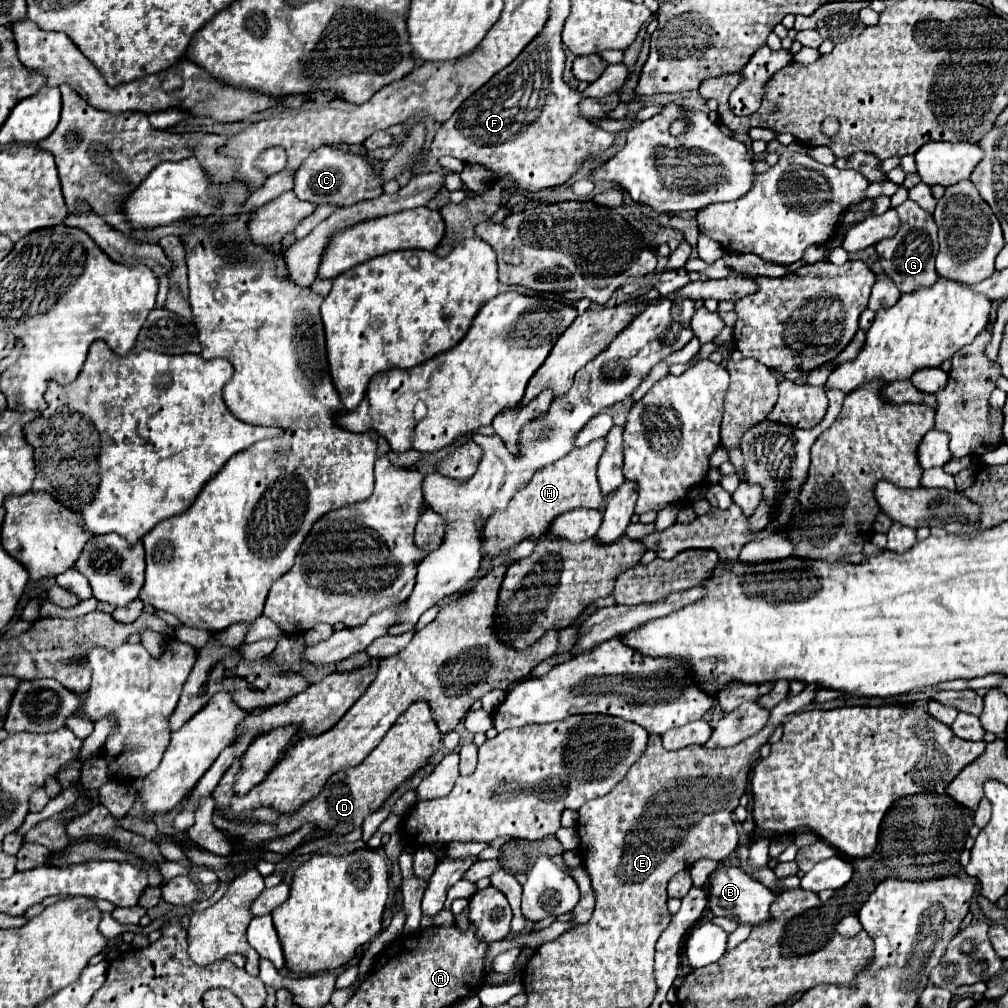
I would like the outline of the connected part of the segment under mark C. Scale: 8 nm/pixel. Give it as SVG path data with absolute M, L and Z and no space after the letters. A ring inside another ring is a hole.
M325 144L309 154L309 158L299 166L295 174L293 192L297 198L311 202L315 206L335 204L335 206L351 206L367 198L377 198L383 194L385 180L377 174L373 162L365 160L361 154L349 154L339 146Z

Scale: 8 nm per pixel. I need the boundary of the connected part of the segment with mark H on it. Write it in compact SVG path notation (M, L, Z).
M605 438L593 440L583 448L573 448L565 458L537 470L527 486L511 498L509 506L485 522L481 542L483 556L493 558L497 552L507 550L521 540L547 536L553 518L559 514L575 508L599 508L603 504L603 494L597 486L597 458L601 458L601 450L605 450Z

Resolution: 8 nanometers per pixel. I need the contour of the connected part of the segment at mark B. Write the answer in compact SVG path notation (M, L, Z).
M719 866L709 876L709 908L715 916L737 918L737 924L747 924L755 928L765 920L769 920L769 906L773 904L773 900L775 894L767 886L749 878L741 868Z

